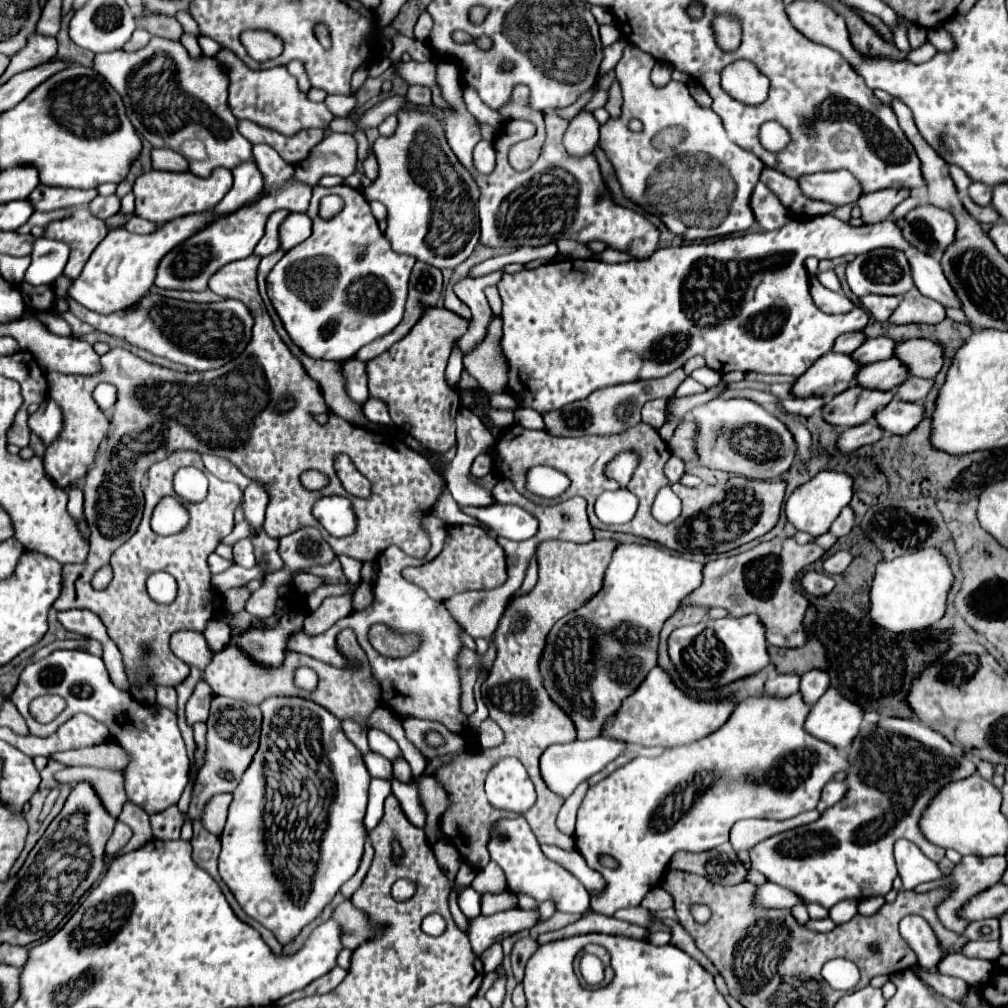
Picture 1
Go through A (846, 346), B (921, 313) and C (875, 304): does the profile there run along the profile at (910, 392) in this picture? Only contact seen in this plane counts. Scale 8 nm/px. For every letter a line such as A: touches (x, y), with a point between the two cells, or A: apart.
A: apart
B: apart
C: apart

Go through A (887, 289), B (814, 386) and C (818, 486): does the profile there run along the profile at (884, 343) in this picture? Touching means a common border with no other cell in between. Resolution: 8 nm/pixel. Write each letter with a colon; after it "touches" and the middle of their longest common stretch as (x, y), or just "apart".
A: apart
B: touches (854, 360)
C: apart

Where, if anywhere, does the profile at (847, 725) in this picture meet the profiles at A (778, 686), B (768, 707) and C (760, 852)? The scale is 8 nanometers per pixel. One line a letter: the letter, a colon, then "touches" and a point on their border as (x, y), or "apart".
A: apart
B: touches (816, 738)
C: touches (854, 738)

